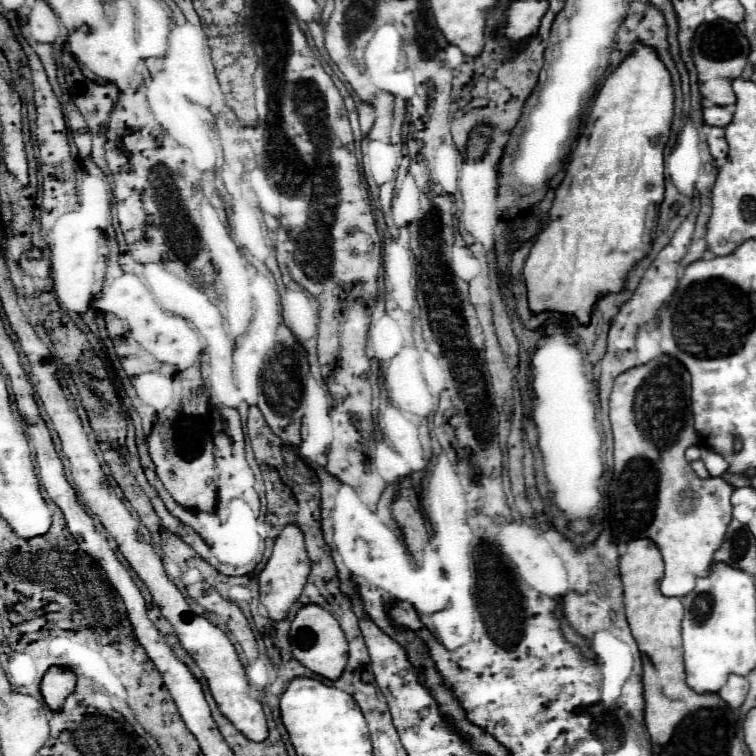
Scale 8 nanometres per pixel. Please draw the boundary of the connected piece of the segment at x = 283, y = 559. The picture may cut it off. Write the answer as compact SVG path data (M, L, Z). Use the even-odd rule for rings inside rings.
M288 524L282 528L280 536L276 538L272 556L266 564L266 568L260 572L260 602L266 606L272 620L284 620L290 606L300 598L302 588L306 584L306 578L310 574L310 558L304 544L304 532L296 524Z

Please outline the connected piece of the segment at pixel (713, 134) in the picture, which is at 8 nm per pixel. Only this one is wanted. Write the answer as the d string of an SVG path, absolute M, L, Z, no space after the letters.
M706 128L706 138L710 146L710 154L714 158L726 158L728 156L728 142L724 136L724 128Z

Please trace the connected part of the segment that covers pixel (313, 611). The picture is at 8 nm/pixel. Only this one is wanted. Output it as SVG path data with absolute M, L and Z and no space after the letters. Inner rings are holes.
M316 604L304 606L292 620L290 646L292 646L294 658L300 664L304 664L308 670L312 670L328 680L340 678L340 674L344 672L344 666L348 662L348 642L346 642L346 636L342 632L338 620L330 612L326 612L322 606L316 606Z

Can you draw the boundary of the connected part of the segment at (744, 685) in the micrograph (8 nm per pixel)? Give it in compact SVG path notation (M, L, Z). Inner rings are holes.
M730 674L728 682L722 686L722 690L718 694L730 704L730 708L738 710L746 698L746 692L748 692L748 678L738 676L738 674Z

